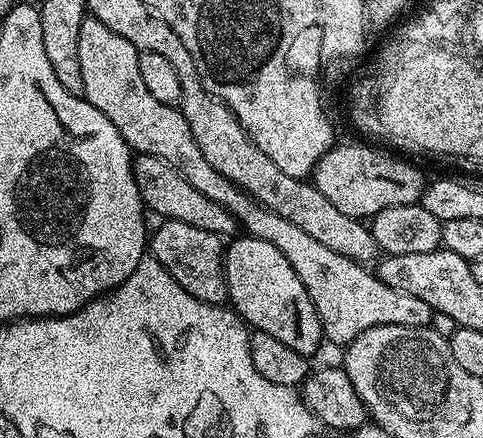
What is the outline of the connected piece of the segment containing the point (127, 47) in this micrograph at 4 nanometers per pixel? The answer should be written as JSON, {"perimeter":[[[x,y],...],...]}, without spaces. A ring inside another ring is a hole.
{"perimeter":[[[86,18],[83,22],[83,26],[79,26],[79,66],[83,69],[83,90],[85,91],[85,99],[91,102],[91,106],[95,106],[95,110],[99,110],[103,113],[104,117],[111,121],[111,126],[115,126],[115,130],[119,130],[119,134],[123,134],[123,138],[129,143],[129,147],[134,153],[153,155],[155,158],[162,159],[163,162],[169,163],[191,184],[191,186],[199,190],[201,194],[205,194],[207,198],[211,198],[213,202],[217,202],[225,207],[237,220],[238,225],[240,225],[248,235],[254,236],[255,238],[263,238],[267,242],[271,242],[271,246],[278,248],[282,252],[283,258],[287,258],[287,262],[291,262],[291,270],[295,270],[295,274],[299,274],[299,282],[303,282],[303,286],[307,290],[307,295],[311,298],[311,302],[315,302],[315,310],[319,314],[321,330],[324,339],[328,341],[328,343],[330,340],[333,344],[349,344],[356,336],[361,336],[364,332],[371,331],[372,328],[384,330],[388,324],[391,326],[411,326],[412,328],[428,328],[432,325],[434,310],[431,306],[427,306],[427,302],[422,302],[420,298],[415,298],[411,294],[403,294],[403,290],[391,290],[391,286],[387,286],[387,282],[383,282],[377,277],[376,271],[370,270],[366,265],[357,264],[354,260],[347,258],[343,254],[335,254],[335,250],[327,250],[327,246],[321,245],[320,242],[315,242],[315,238],[311,238],[311,234],[299,230],[299,226],[294,226],[292,222],[287,222],[287,218],[279,218],[279,214],[267,210],[262,204],[256,204],[254,200],[249,199],[248,194],[245,193],[242,188],[235,186],[227,178],[223,178],[223,174],[219,174],[219,170],[215,170],[211,166],[211,162],[207,162],[207,158],[203,158],[203,150],[199,150],[199,146],[195,146],[195,138],[191,138],[191,126],[187,126],[187,118],[183,118],[180,107],[158,102],[157,99],[147,91],[147,85],[145,85],[143,77],[139,74],[139,52],[135,46],[131,46],[131,42],[127,42],[127,38],[119,38],[119,34],[115,34],[115,30],[107,30],[107,26],[103,26],[103,22],[99,22],[92,18]]]}

